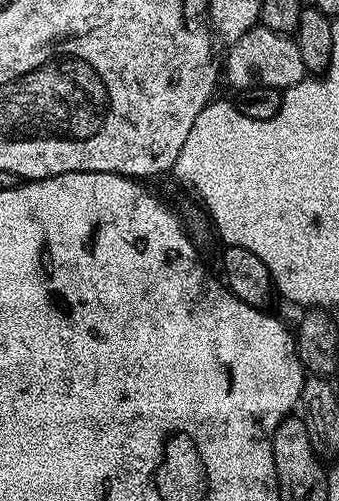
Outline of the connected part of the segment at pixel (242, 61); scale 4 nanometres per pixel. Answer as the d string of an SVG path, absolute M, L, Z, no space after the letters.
M260 23L253 26L228 46L229 54L223 57L223 77L234 85L234 90L251 89L254 85L262 85L264 89L284 91L295 83L304 81L307 70L303 63L303 55L299 55L299 47L292 36L276 33Z

